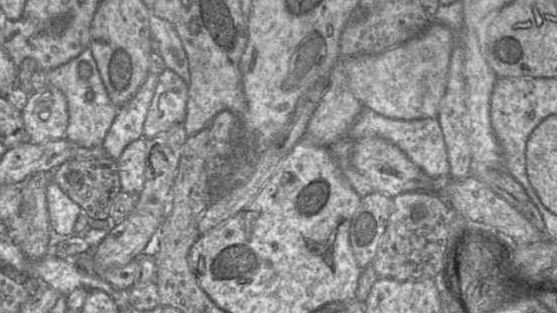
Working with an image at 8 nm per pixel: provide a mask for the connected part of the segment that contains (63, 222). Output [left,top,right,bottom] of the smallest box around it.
[46,180,82,236]

